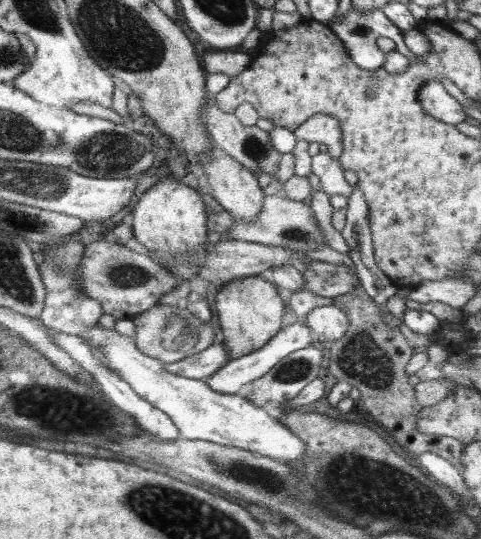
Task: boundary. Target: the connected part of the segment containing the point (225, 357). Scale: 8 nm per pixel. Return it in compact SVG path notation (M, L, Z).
M221 342L218 345L212 344L208 349L186 357L184 360L163 363L163 367L172 374L205 379L230 360L229 352L224 347L224 342Z

